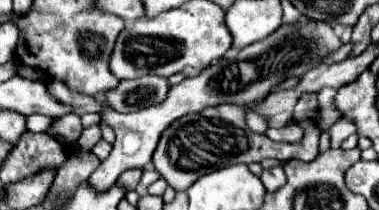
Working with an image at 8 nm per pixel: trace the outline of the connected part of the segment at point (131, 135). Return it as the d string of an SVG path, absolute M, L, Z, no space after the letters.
M301 16L301 20L297 20L295 24L281 24L265 40L239 50L235 58L221 58L219 62L201 70L197 76L187 76L181 84L171 86L167 92L167 98L161 104L143 108L131 114L121 114L121 112L115 112L111 106L103 106L101 122L115 130L117 140L113 144L113 152L109 154L109 158L103 160L101 166L89 176L87 180L89 186L95 192L107 192L117 182L117 176L121 172L131 170L131 168L145 168L151 162L151 156L153 156L153 150L157 148L157 140L161 132L173 120L191 112L199 112L209 106L223 104L223 102L253 104L257 100L263 100L285 78L289 76L301 78L309 70L323 64L325 58L331 56L339 48L341 48L341 40L333 32L333 26L329 22L317 22L317 20Z

